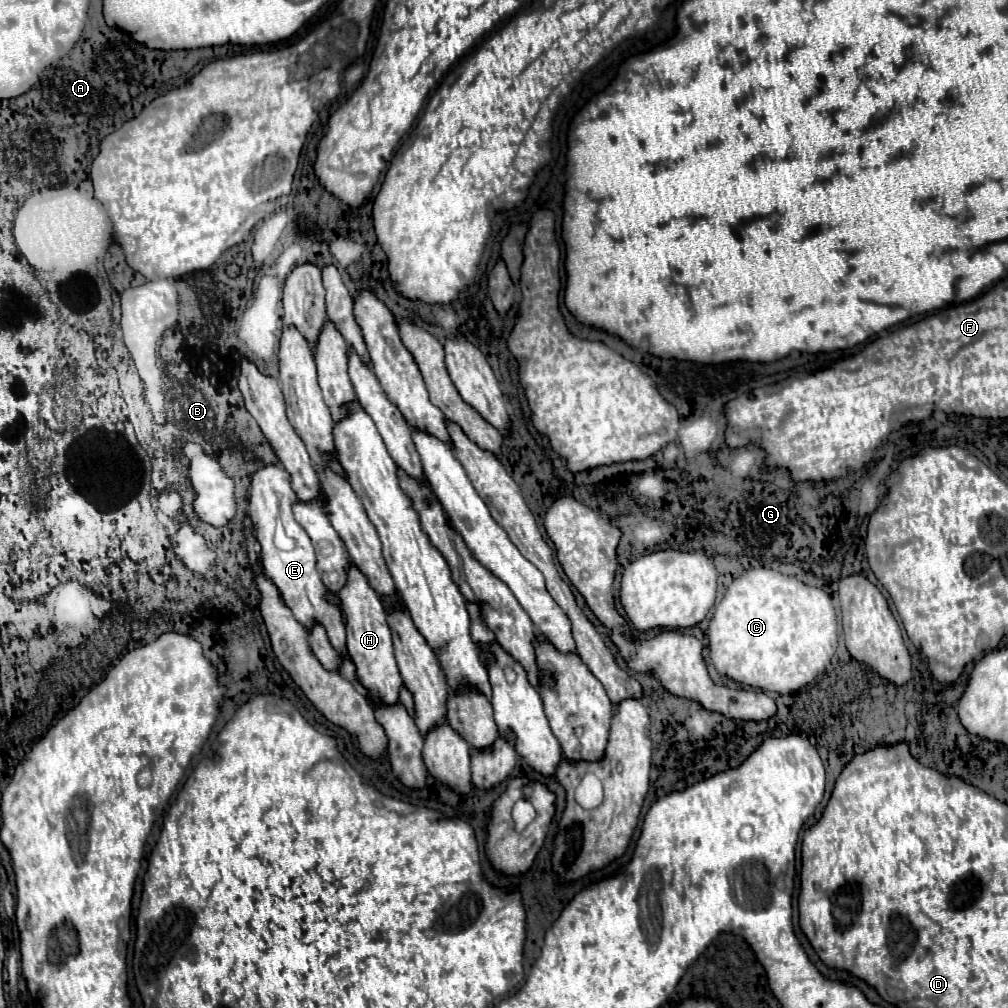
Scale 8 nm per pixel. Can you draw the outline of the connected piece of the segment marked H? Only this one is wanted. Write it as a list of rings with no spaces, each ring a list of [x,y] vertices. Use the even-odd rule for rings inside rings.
[[[351,566],[347,584],[339,592],[339,598],[341,598],[343,614],[347,618],[347,654],[355,664],[357,670],[355,674],[359,684],[363,684],[363,688],[367,688],[367,696],[375,696],[379,704],[397,704],[403,680],[395,662],[391,630],[387,628],[385,608],[379,596],[367,584],[367,578],[355,566]]]

